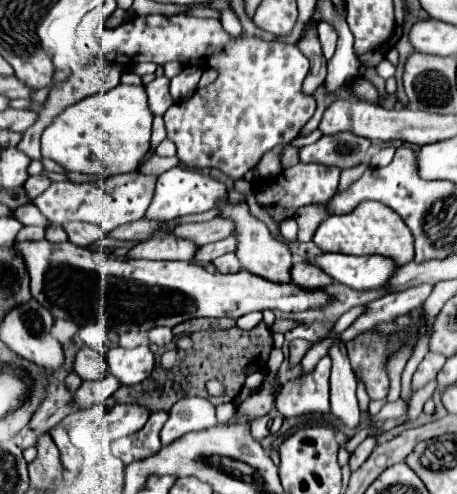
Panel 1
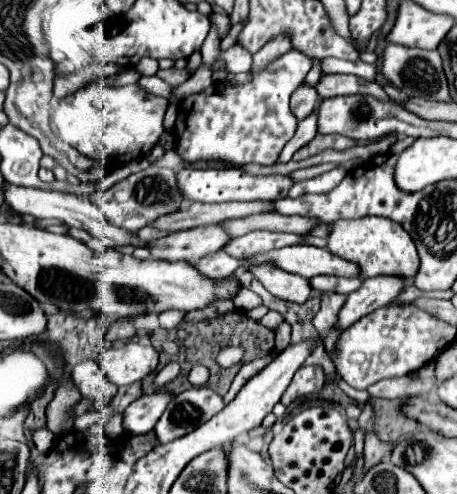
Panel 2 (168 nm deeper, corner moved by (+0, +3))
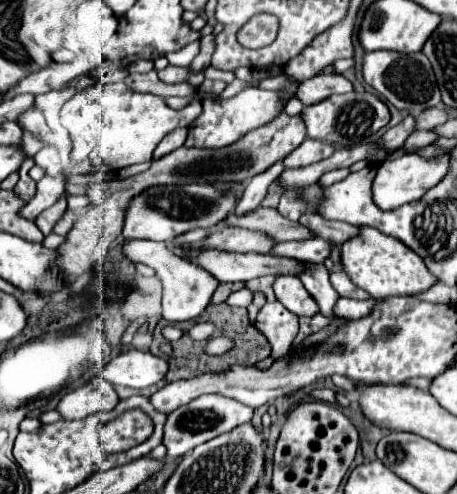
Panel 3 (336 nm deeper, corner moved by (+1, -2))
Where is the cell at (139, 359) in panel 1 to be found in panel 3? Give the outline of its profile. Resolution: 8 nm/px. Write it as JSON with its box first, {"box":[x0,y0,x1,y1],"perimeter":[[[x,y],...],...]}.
{"box":[101,348,167,390],"perimeter":[[[133,348],[111,358],[101,370],[101,376],[113,386],[127,386],[137,390],[159,382],[165,374],[167,362],[163,358]]]}

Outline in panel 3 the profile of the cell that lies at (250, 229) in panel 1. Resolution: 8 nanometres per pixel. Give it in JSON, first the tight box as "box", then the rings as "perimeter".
{"box":[273,276,319,316],"perimeter":[[[279,276],[273,284],[273,292],[277,300],[297,316],[313,316],[319,312],[319,306],[311,298],[311,294],[295,276]]]}

